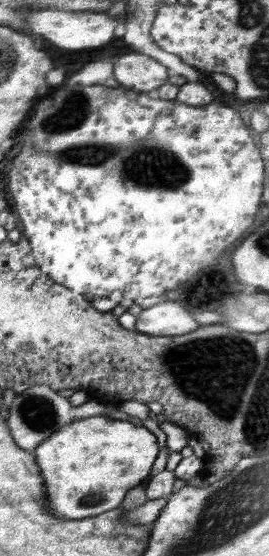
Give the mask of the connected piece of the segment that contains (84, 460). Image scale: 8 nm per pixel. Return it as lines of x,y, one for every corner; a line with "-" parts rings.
95,416
95,418
75,420
73,424
64,426
41,442
32,452
45,479
46,499
52,516
65,520
69,516
73,521
79,521
79,518
97,516
97,514
107,513
107,510
119,508
119,504
125,500
131,488
145,486
151,482
151,478
154,477
151,476
151,469
157,458
159,446
155,434
143,424
136,425
135,421

